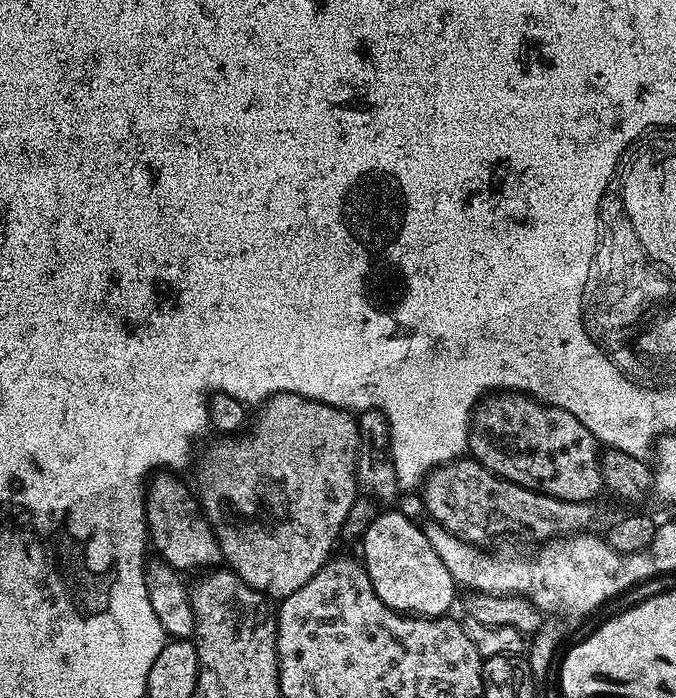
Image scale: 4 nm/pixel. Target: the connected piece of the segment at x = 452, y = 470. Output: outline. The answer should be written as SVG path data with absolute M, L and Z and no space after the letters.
M471 458L451 460L429 472L423 485L424 504L433 521L468 544L487 545L488 536L521 536L552 542L583 533L592 524L591 503L575 504L502 480Z

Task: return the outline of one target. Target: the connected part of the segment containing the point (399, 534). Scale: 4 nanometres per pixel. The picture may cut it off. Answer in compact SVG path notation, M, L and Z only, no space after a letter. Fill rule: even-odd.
M384 512L373 515L365 530L364 556L362 563L374 586L374 594L385 606L406 616L435 618L448 616L452 603L456 600L458 589L450 570L434 554L434 546L426 538L423 527L415 524L400 512Z

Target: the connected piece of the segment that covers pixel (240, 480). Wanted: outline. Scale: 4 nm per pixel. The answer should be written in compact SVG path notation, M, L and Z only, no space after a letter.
M286 393L272 397L259 409L259 412L260 417L257 418L253 428L251 425L243 434L220 438L220 441L201 458L200 469L196 472L195 491L198 493L198 503L204 515L208 517L208 523L216 532L223 563L254 590L264 593L269 598L283 598L294 594L294 590L306 586L306 582L310 582L310 578L314 578L314 574L318 574L318 570L328 563L333 555L332 547L335 546L336 540L341 539L340 528L346 522L346 514L350 514L350 510L358 502L356 463L360 444L359 426L357 417L351 412L317 400L307 400L304 396Z

